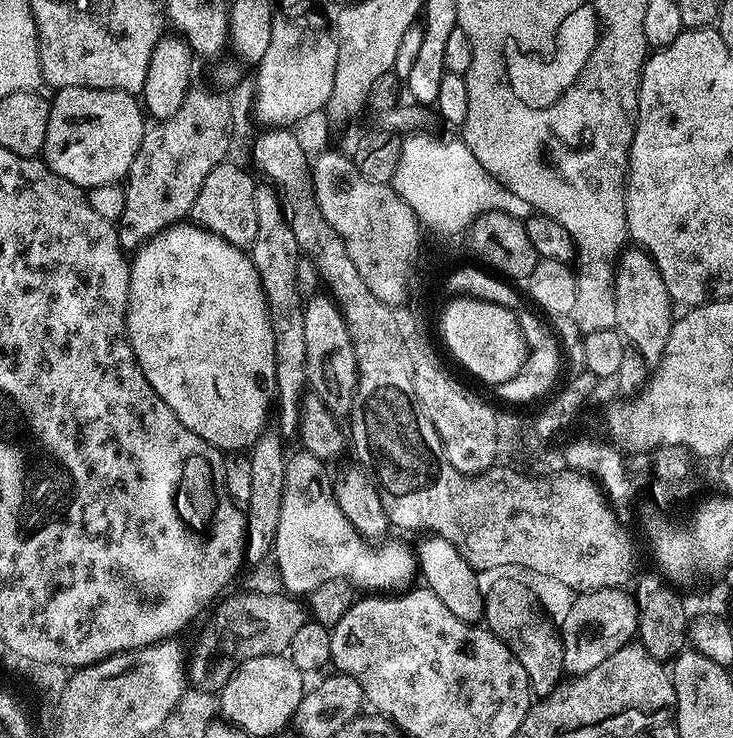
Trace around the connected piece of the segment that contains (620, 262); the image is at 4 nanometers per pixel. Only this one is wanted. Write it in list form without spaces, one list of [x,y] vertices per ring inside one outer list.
[[[639,246],[625,247],[614,264],[614,302],[616,303],[616,328],[621,337],[628,341],[642,354],[642,358],[655,366],[666,350],[666,342],[670,338],[670,330],[674,323],[672,295],[666,290],[666,282],[662,282],[662,274],[651,256]]]

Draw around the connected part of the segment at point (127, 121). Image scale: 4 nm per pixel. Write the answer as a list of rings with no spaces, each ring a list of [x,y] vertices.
[[[61,88],[50,100],[50,123],[42,159],[49,170],[82,189],[119,183],[127,177],[146,131],[141,103],[126,91]]]

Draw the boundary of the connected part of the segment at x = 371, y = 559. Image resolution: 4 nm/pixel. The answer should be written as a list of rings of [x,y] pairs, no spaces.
[[[297,450],[296,453],[289,455],[287,457],[288,465],[286,466],[286,482],[284,483],[284,489],[282,490],[282,514],[278,514],[278,530],[276,531],[276,543],[274,545],[274,560],[276,556],[276,568],[278,571],[280,571],[280,580],[282,583],[284,583],[283,591],[288,594],[300,594],[296,592],[301,592],[301,594],[307,594],[309,592],[313,592],[314,589],[316,589],[318,586],[322,586],[322,582],[326,582],[327,580],[345,580],[347,584],[352,585],[353,589],[360,590],[360,588],[365,588],[363,591],[368,594],[392,594],[395,593],[397,590],[404,590],[409,587],[413,583],[412,575],[416,576],[418,572],[418,565],[417,565],[417,553],[413,551],[412,548],[408,549],[406,545],[399,544],[396,540],[388,540],[385,539],[383,542],[385,544],[380,544],[375,548],[375,543],[369,542],[365,537],[361,536],[359,532],[357,532],[356,527],[350,522],[350,518],[346,518],[346,514],[342,514],[342,510],[338,510],[338,502],[334,498],[334,490],[332,489],[332,481],[333,477],[331,475],[328,476],[328,468],[329,465],[325,463],[323,460],[319,460],[318,458],[314,458],[314,454],[310,454],[309,452],[303,451],[303,450]]]

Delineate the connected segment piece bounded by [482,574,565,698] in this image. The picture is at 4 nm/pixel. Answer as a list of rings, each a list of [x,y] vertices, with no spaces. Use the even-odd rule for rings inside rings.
[[[500,574],[490,586],[487,585],[484,595],[483,623],[489,632],[495,634],[507,648],[518,658],[518,662],[526,668],[528,680],[535,697],[548,696],[556,688],[559,680],[563,677],[565,648],[561,640],[559,627],[548,618],[544,612],[542,602],[533,588],[518,578],[508,576],[512,574]]]

